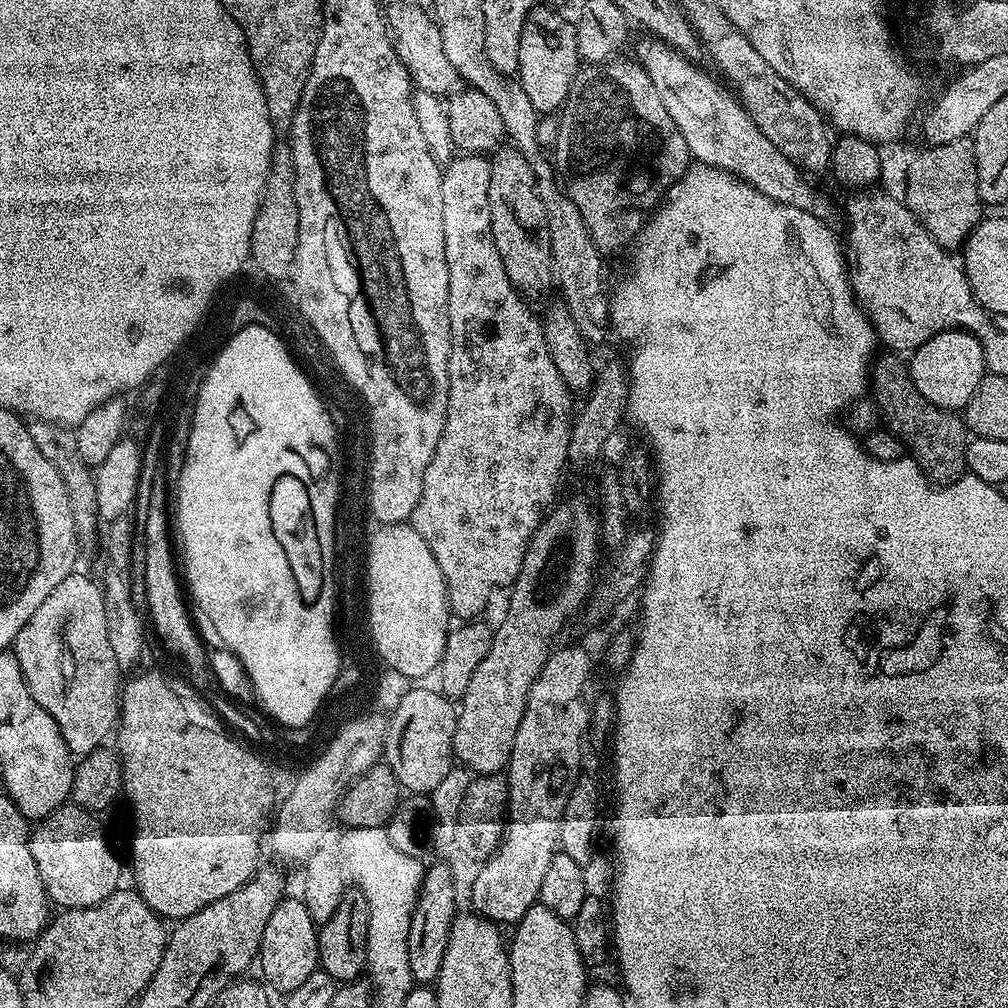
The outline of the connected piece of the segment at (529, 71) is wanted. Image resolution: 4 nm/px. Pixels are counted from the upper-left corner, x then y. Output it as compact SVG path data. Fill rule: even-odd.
M547 6L533 8L522 26L518 83L526 90L526 98L530 98L537 114L559 113L568 100L574 78L582 67L575 36L576 25L562 18L555 8Z

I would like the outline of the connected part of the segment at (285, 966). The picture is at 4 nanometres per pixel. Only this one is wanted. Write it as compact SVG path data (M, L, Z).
M285 898L281 900L280 905L274 910L274 914L270 914L270 922L266 922L266 930L262 930L262 942L258 953L258 968L260 964L260 972L263 983L267 985L273 993L281 992L287 994L298 990L298 986L302 986L302 982L306 982L306 978L310 978L310 974L318 971L320 963L320 937L318 935L318 926L310 918L310 910L306 910L303 899Z

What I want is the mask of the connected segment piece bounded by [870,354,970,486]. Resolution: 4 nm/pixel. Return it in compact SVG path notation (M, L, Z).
M884 354L877 359L870 376L870 392L879 408L883 423L910 450L911 459L919 464L929 481L936 486L956 483L965 475L964 451L970 433L964 427L963 419L955 411L934 406L914 386L908 364L899 355Z

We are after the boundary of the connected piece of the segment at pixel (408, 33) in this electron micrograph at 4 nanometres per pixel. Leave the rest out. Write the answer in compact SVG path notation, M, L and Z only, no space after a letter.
M402 4L392 12L389 11L390 34L396 53L410 73L413 85L424 92L448 96L459 89L462 81L446 58L439 25L426 10L425 12L414 4Z

